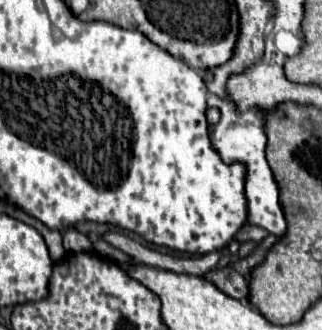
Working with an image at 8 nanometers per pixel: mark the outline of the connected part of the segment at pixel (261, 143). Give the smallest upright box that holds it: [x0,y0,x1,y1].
[207,95,287,237]

